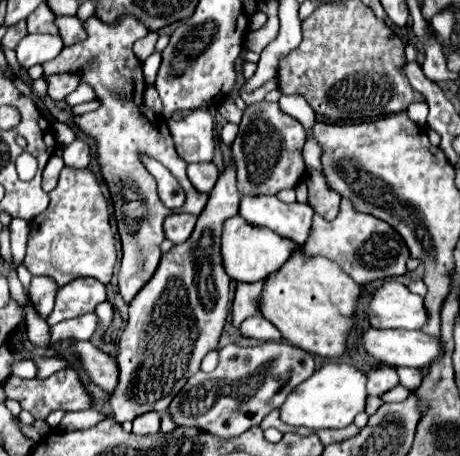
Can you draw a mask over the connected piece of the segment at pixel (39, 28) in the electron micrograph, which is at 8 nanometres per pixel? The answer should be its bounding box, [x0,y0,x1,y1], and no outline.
[26,3,58,35]

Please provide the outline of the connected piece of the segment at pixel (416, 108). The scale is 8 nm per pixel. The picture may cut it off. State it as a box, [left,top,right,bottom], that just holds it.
[408,103,428,125]

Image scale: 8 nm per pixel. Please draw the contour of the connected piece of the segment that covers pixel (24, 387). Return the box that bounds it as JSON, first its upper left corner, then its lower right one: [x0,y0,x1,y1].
[4,369,92,419]

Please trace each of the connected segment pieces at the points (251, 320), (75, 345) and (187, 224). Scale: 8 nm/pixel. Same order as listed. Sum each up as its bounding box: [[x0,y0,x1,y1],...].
[[240,315,284,341],[70,341,118,393],[164,213,196,245]]

